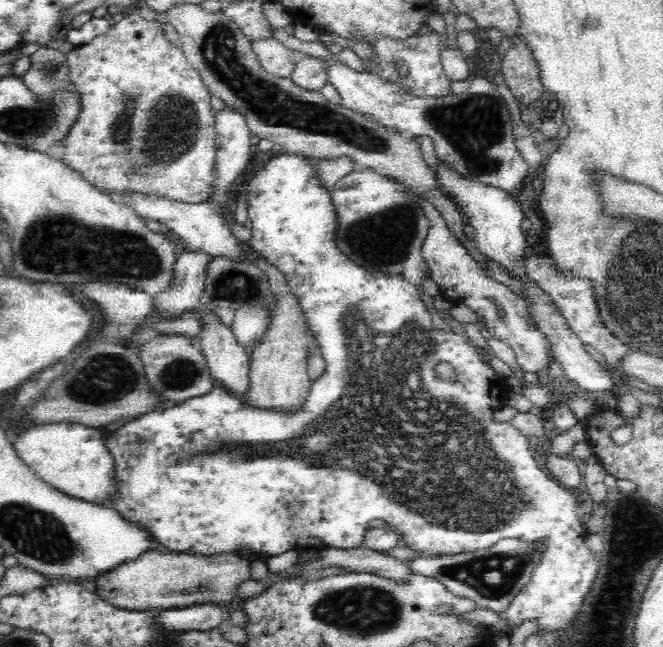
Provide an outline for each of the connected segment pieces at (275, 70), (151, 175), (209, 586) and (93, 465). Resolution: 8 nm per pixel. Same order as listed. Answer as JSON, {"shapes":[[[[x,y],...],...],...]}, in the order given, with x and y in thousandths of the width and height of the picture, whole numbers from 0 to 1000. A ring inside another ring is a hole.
{"shapes":[[[[415,59],[385,65],[379,73],[395,105],[406,116],[419,121],[440,121],[449,82],[434,76]]],[[[202,14],[189,15],[181,25],[175,26],[173,37],[166,39],[157,53],[146,56],[133,68],[112,73],[104,80],[97,82],[97,91],[100,91],[103,127],[122,139],[124,145],[128,145],[127,168],[124,168],[121,187],[106,201],[104,212],[95,219],[97,238],[94,238],[90,247],[97,257],[103,257],[112,267],[124,274],[124,278],[140,287],[143,294],[179,309],[187,304],[196,314],[205,312],[208,306],[234,306],[235,311],[300,315],[302,312],[324,309],[329,304],[332,287],[327,287],[327,278],[333,274],[333,266],[329,264],[326,170],[317,156],[315,133],[303,119],[300,108],[296,108],[291,99],[287,99],[275,76],[262,71],[250,60],[240,43],[238,29],[220,32],[205,22]],[[229,195],[235,195],[235,204],[226,204]]],[[[232,852],[220,855],[207,867],[192,869],[172,879],[169,886],[154,889],[145,896],[145,918],[160,930],[183,943],[214,944],[222,940],[238,943],[275,941],[305,930],[347,930],[362,935],[350,927],[350,915],[356,903],[377,893],[376,866],[360,856],[335,858],[329,861],[287,861],[278,856],[256,853],[253,856]]],[[[103,649],[45,657],[24,669],[18,694],[57,739],[75,751],[115,770],[164,782],[160,764],[166,764],[170,747],[166,733],[169,711],[154,671],[145,662]]]]}

